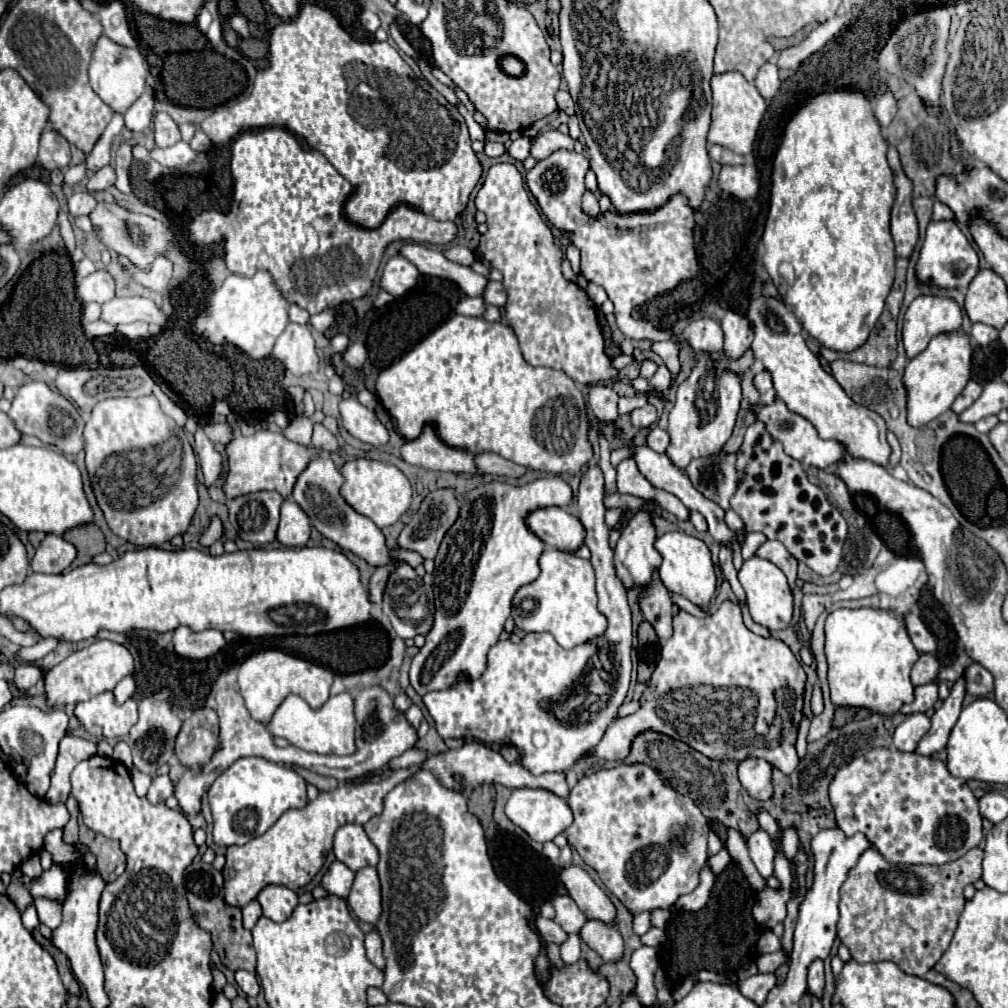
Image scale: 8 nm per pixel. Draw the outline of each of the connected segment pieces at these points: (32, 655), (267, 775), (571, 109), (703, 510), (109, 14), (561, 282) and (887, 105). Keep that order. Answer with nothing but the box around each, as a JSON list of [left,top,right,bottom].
[[18,638,61,663],[207,757,305,847],[557,91,575,115],[631,443,735,543],[99,1,137,47],[475,163,617,385],[873,93,897,129]]

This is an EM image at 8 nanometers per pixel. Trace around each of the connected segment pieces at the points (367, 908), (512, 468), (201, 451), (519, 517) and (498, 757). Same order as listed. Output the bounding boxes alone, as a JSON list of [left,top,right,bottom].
[[347,867,381,923],[473,451,525,477],[193,429,223,487],[409,477,573,695],[423,741,570,798]]

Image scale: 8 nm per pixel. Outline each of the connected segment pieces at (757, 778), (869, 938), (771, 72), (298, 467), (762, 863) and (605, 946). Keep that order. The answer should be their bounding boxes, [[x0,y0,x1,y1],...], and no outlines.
[[739,759,773,801],[837,847,983,975],[755,63,781,101],[223,431,323,499],[747,829,775,879],[579,921,623,963]]

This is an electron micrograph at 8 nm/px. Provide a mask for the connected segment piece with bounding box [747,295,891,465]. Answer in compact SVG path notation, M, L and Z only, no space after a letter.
M759 295L751 301L747 319L755 335L751 343L753 357L763 363L765 371L771 373L777 397L787 405L787 409L811 421L821 439L841 441L847 447L849 455L887 465L891 447L885 439L887 427L883 417L863 405L857 405L821 367L817 355L813 355L807 347L801 333L801 323L791 313L791 309L775 297Z

